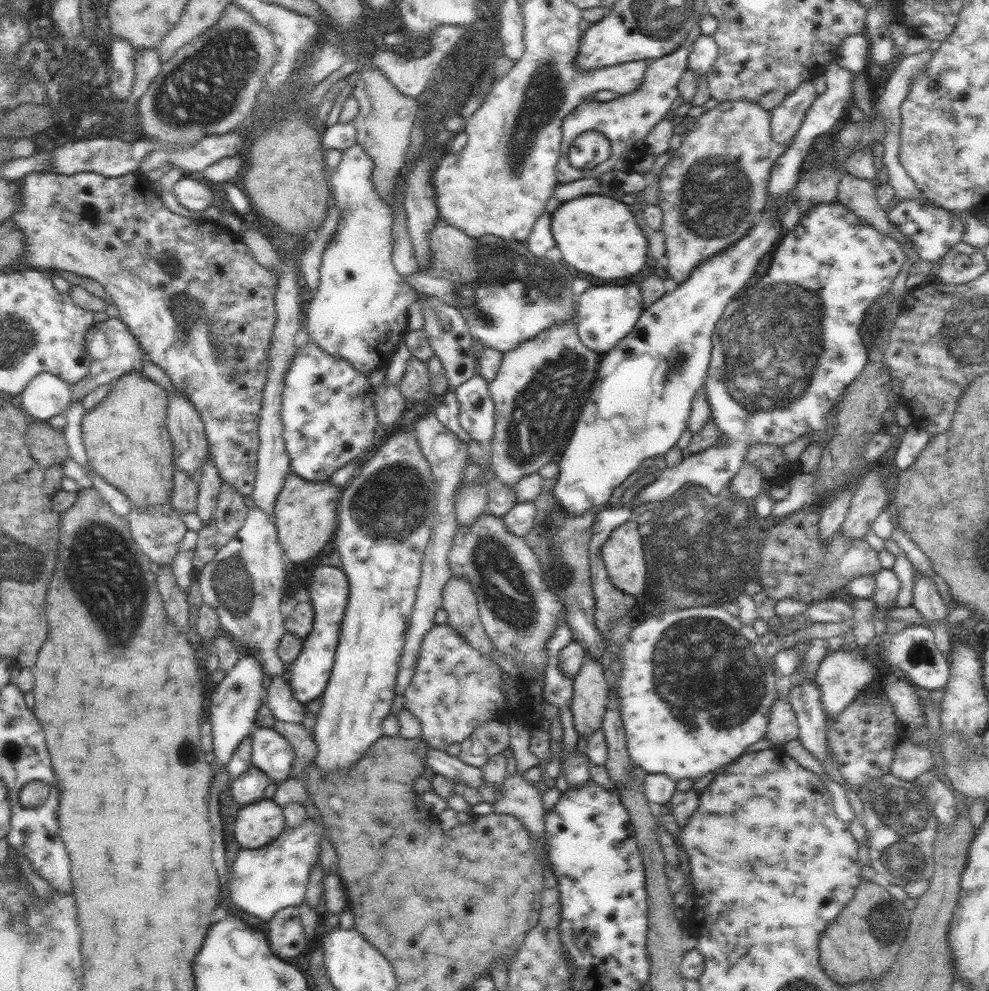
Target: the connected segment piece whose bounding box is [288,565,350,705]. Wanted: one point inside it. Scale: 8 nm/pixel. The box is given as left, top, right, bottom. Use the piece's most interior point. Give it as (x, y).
(328, 588)

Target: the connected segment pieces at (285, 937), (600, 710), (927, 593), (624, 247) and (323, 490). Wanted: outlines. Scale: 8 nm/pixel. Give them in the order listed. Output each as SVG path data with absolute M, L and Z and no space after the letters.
M300 906L286 907L276 912L268 922L268 944L271 952L288 962L304 951L308 938L300 919Z
M591 654L583 658L578 675L573 680L571 709L578 736L585 740L602 726L608 704L608 683L604 667Z
M922 573L914 575L913 579L911 604L924 617L926 625L945 622L950 607L942 601L934 581Z
M584 195L567 200L552 213L552 236L556 240L556 246L560 249L564 260L572 264L578 272L592 272L598 278L612 280L612 278L626 278L637 274L645 268L648 258L648 237L638 226L636 218L628 205L621 199L613 199L606 195Z
M290 472L284 487L277 496L274 519L277 537L284 551L286 562L300 564L314 558L324 546L333 540L338 529L338 508L342 488L327 482L307 482L296 473Z

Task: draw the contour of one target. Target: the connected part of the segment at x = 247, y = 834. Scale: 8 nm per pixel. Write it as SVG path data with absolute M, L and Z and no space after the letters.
M262 797L240 808L234 824L236 844L244 849L262 848L271 844L285 826L283 807L273 798Z

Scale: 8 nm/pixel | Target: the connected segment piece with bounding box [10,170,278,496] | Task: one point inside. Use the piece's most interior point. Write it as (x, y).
(192, 293)

